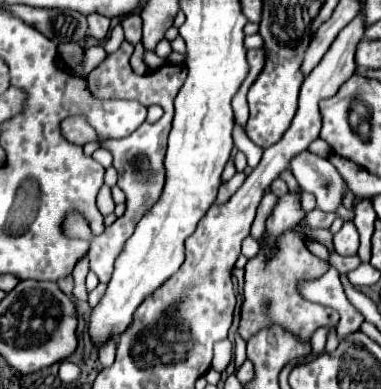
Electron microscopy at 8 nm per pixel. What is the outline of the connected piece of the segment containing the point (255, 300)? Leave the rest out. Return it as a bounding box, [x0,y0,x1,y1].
[239,230,339,338]

